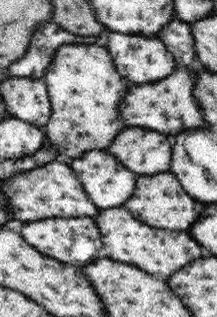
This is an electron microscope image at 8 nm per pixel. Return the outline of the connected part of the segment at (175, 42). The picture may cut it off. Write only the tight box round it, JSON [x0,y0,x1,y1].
[157,22,197,64]

